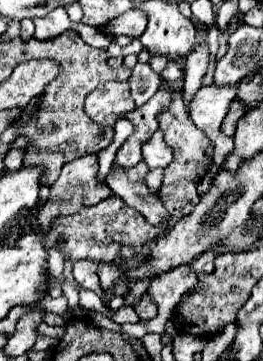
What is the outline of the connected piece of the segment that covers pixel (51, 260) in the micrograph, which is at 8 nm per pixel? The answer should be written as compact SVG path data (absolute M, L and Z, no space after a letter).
M46 248L48 252L48 272L53 278L60 284L63 284L63 270L64 270L64 258L60 250L55 248Z

